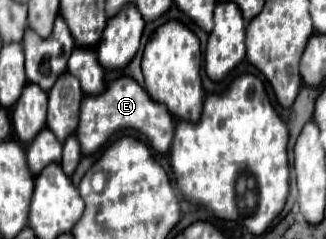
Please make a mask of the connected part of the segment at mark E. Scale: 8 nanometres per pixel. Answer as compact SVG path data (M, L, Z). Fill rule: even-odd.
M121 76L121 78L113 80L103 94L85 96L85 100L81 102L81 118L79 118L75 136L81 144L83 156L95 154L109 140L109 136L113 132L123 130L123 128L133 128L133 130L141 132L143 136L147 136L147 140L151 142L151 148L157 154L167 154L171 148L173 132L175 132L175 120L169 114L169 110L163 104L153 102L149 98L149 94L133 78Z

